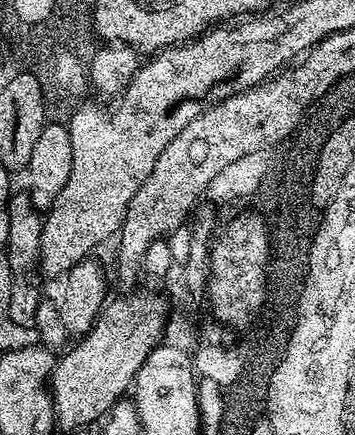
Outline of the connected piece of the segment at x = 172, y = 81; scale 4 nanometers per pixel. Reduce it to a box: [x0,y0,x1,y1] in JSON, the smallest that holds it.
[39,16,281,276]

